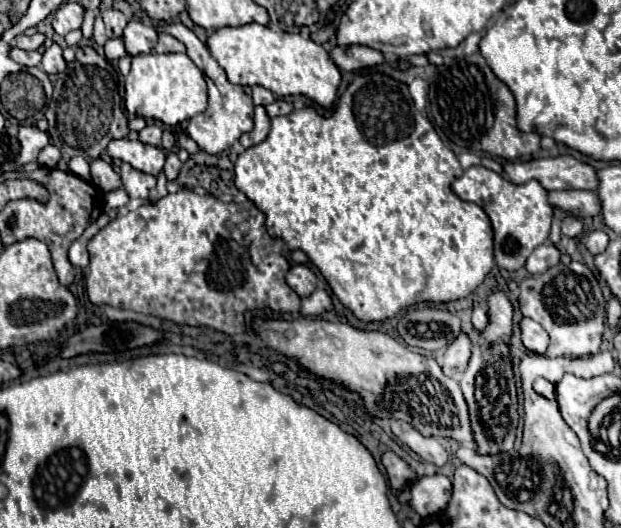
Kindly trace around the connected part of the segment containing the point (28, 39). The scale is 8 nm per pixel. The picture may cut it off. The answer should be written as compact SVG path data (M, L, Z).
M20 34L18 38L16 38L16 48L20 48L20 50L40 50L42 48L42 44L44 44L44 34L32 34L32 36L26 36L26 34Z

